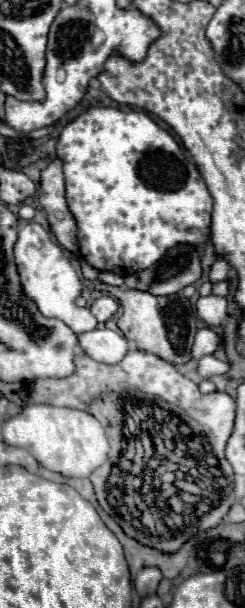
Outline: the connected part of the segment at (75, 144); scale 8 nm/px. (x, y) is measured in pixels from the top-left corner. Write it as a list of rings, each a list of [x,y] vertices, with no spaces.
[[[89,108],[63,128],[57,142],[57,156],[63,160],[67,204],[77,224],[79,252],[95,270],[127,276],[153,266],[177,244],[201,246],[207,242],[213,198],[191,156],[145,112]]]

